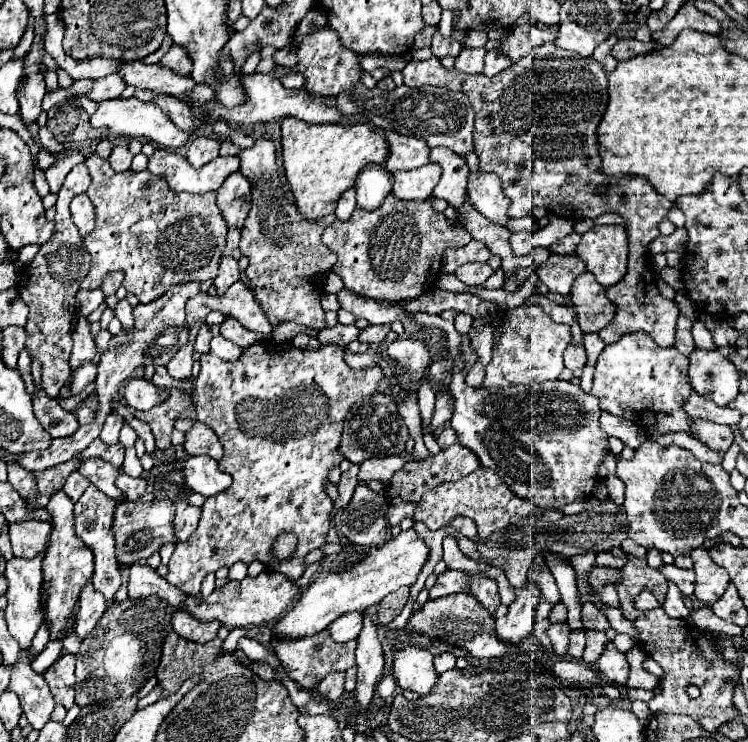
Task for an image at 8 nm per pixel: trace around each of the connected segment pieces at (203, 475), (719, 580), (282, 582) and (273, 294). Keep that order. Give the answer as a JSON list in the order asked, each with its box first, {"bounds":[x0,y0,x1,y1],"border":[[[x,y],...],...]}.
[{"bounds":[184,456,230,498],"border":[[[192,456],[184,464],[184,480],[192,492],[198,492],[206,498],[220,494],[230,486],[228,474],[218,470],[218,462],[208,456]]]},{"bounds":[692,548,730,606],"border":[[[696,548],[692,550],[692,560],[694,560],[694,572],[696,572],[696,592],[694,596],[706,604],[712,606],[728,588],[730,578],[728,572],[718,566],[706,548]]]},{"bounds":[184,570,298,628],"border":[[[264,570],[256,578],[244,578],[242,582],[230,580],[220,590],[216,588],[202,602],[198,602],[196,598],[190,596],[184,604],[184,610],[188,610],[188,614],[192,614],[200,622],[218,620],[226,628],[240,628],[240,626],[250,628],[252,624],[264,624],[264,622],[278,618],[288,606],[292,606],[296,596],[298,596],[298,588],[294,586],[294,582],[288,582],[288,578],[284,578],[282,574]]]},{"bounds":[238,138,336,330],"border":[[[256,138],[252,148],[238,152],[238,158],[242,160],[240,172],[252,186],[252,208],[244,222],[240,240],[240,250],[250,260],[250,266],[246,268],[250,290],[272,326],[298,322],[318,330],[326,328],[320,298],[324,294],[324,278],[336,264],[336,254],[324,246],[322,232],[332,224],[332,220],[336,220],[336,216],[306,220],[298,212],[294,196],[288,192],[288,180],[278,174],[276,146],[272,140]]]}]

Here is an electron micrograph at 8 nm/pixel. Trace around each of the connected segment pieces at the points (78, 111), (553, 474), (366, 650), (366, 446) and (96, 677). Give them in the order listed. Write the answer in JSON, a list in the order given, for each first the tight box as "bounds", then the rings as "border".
[{"bounds":[46,98,108,144],"border":[[[74,98],[64,100],[64,102],[56,104],[54,108],[50,108],[46,126],[54,134],[54,138],[62,144],[96,140],[96,138],[104,138],[108,134],[108,130],[104,130],[104,128],[92,128],[90,116]]]},{"bounds":[450,312,608,508],"border":[[[458,312],[454,318],[454,326],[458,334],[462,336],[460,354],[462,362],[466,364],[464,370],[458,370],[452,374],[450,392],[456,398],[456,408],[452,416],[452,428],[458,434],[458,442],[472,450],[480,464],[494,470],[504,478],[508,488],[524,500],[530,500],[534,506],[548,506],[548,508],[560,508],[578,500],[584,500],[590,496],[594,488],[594,480],[598,480],[596,466],[604,462],[606,448],[608,448],[608,436],[598,424],[600,408],[596,398],[582,392],[580,386],[572,382],[544,382],[540,386],[508,386],[508,388],[472,388],[466,384],[466,374],[476,362],[476,352],[470,344],[470,330],[472,330],[472,316]]]},{"bounds":[356,614,384,706],"border":[[[364,614],[364,628],[356,638],[356,666],[358,666],[358,684],[356,684],[356,700],[360,706],[368,706],[376,684],[384,674],[384,652],[376,634],[374,620]]]},{"bounds":[340,394,408,464],"border":[[[378,394],[368,396],[352,410],[348,412],[348,418],[344,420],[344,432],[340,440],[340,452],[344,452],[344,458],[348,458],[352,464],[362,464],[368,458],[384,458],[384,456],[398,456],[404,452],[408,440],[408,428],[404,424],[404,418],[396,410],[396,402],[390,394]]]},{"bounds":[76,596,170,706],"border":[[[158,596],[152,598],[126,598],[124,602],[110,604],[102,618],[98,620],[92,634],[88,634],[82,640],[80,652],[76,654],[76,704],[78,706],[90,706],[96,702],[116,700],[124,696],[136,694],[158,670],[158,662],[162,656],[162,644],[168,634],[170,618],[166,610],[166,602],[162,602]]]}]

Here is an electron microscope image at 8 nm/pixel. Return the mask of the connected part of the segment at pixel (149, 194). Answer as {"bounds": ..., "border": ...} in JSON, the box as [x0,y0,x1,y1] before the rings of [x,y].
{"bounds":[82,154,228,302],"border":[[[92,154],[88,156],[86,160],[86,166],[88,166],[88,172],[92,176],[92,184],[88,188],[88,198],[92,198],[94,206],[96,206],[96,228],[94,232],[90,232],[86,238],[84,238],[84,246],[88,248],[90,256],[92,256],[92,266],[90,266],[90,272],[86,274],[86,278],[82,280],[82,288],[86,290],[94,290],[94,288],[100,288],[102,284],[102,278],[108,274],[108,270],[122,270],[126,276],[124,276],[124,288],[134,294],[140,302],[152,302],[156,298],[160,298],[162,294],[168,292],[170,286],[174,284],[184,284],[184,282],[206,282],[206,280],[214,280],[218,276],[218,264],[220,264],[220,258],[222,258],[222,252],[226,248],[226,238],[228,238],[228,224],[224,222],[218,206],[216,206],[216,192],[208,192],[208,194],[178,194],[178,192],[172,192],[172,188],[158,176],[150,174],[148,170],[144,172],[134,172],[134,170],[126,170],[126,172],[114,172],[110,162],[100,158],[98,154]]]}

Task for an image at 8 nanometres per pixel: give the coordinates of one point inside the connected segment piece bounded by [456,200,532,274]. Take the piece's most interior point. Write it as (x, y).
(497, 238)

